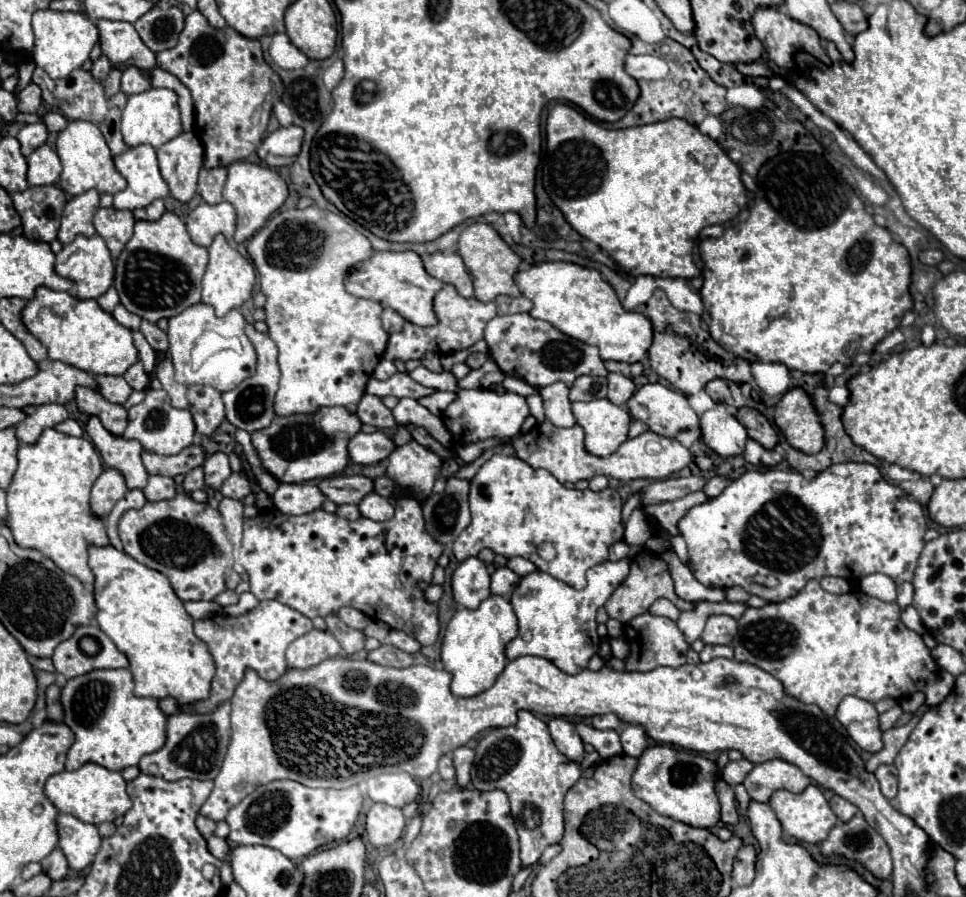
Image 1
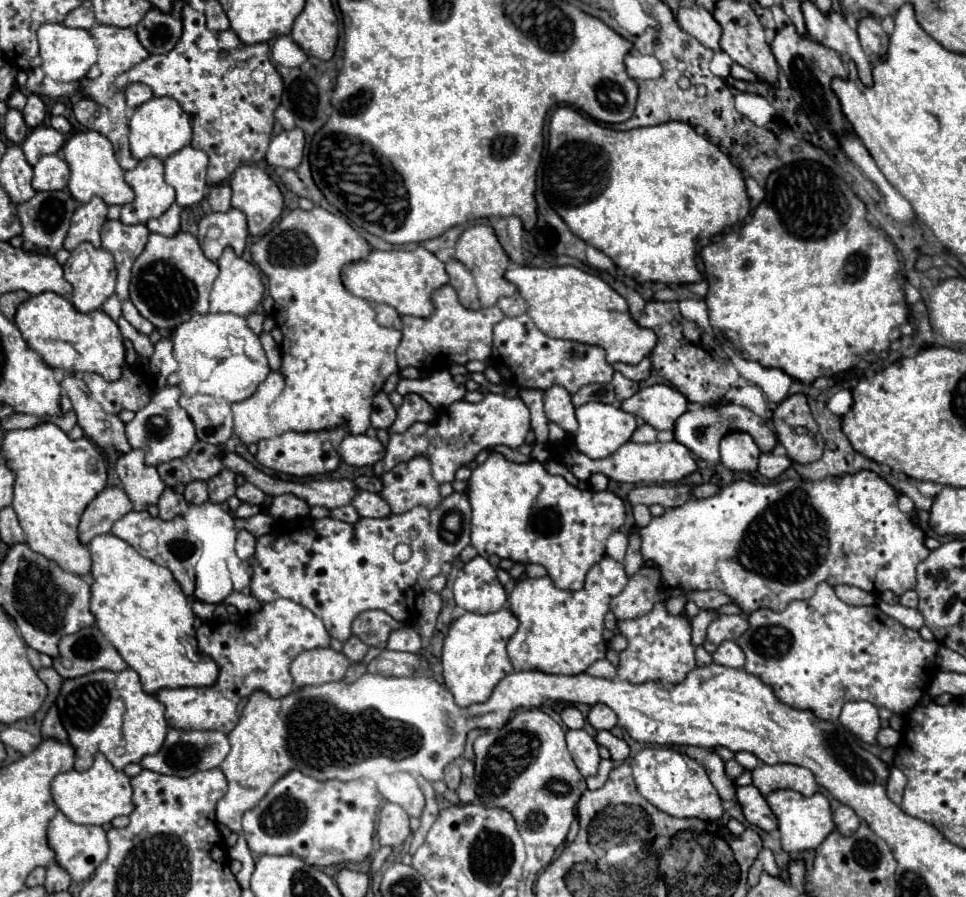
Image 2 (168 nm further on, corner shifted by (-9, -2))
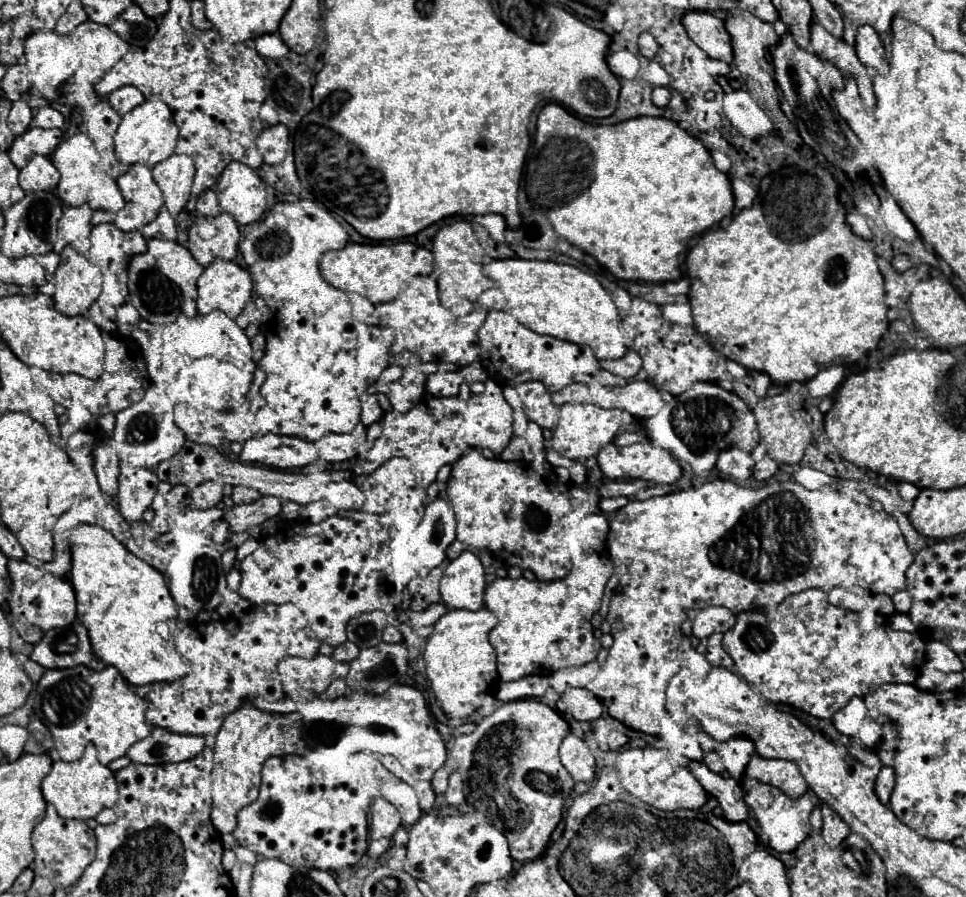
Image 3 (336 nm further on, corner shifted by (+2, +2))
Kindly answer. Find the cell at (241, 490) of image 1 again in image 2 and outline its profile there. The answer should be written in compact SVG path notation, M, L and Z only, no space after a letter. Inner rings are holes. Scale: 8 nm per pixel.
M245 482L243 486L239 486L237 492L235 492L235 496L241 502L249 502L249 504L257 504L257 506L261 506L263 504L263 498L265 498L265 494L257 486L253 486L249 482Z

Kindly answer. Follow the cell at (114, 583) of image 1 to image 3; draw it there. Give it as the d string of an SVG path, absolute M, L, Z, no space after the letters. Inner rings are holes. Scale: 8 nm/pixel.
M80 524L70 542L78 614L90 632L96 656L116 666L134 686L174 682L190 674L188 662L174 648L178 606L170 596L166 576L136 558L112 532L98 524Z

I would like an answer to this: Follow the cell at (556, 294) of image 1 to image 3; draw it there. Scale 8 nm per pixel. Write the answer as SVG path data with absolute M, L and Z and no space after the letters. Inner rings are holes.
M506 258L492 260L484 266L484 272L506 296L508 312L532 332L586 344L598 360L616 360L628 352L626 338L618 326L618 308L593 271L550 260Z

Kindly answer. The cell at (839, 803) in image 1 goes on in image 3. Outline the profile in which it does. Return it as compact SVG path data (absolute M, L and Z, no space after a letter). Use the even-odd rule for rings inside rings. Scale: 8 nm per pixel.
M822 804L822 816L824 816L824 826L820 834L824 842L828 846L838 846L850 834L850 824L846 824L842 816L838 816L838 812L834 812L834 808L830 808L828 804Z

